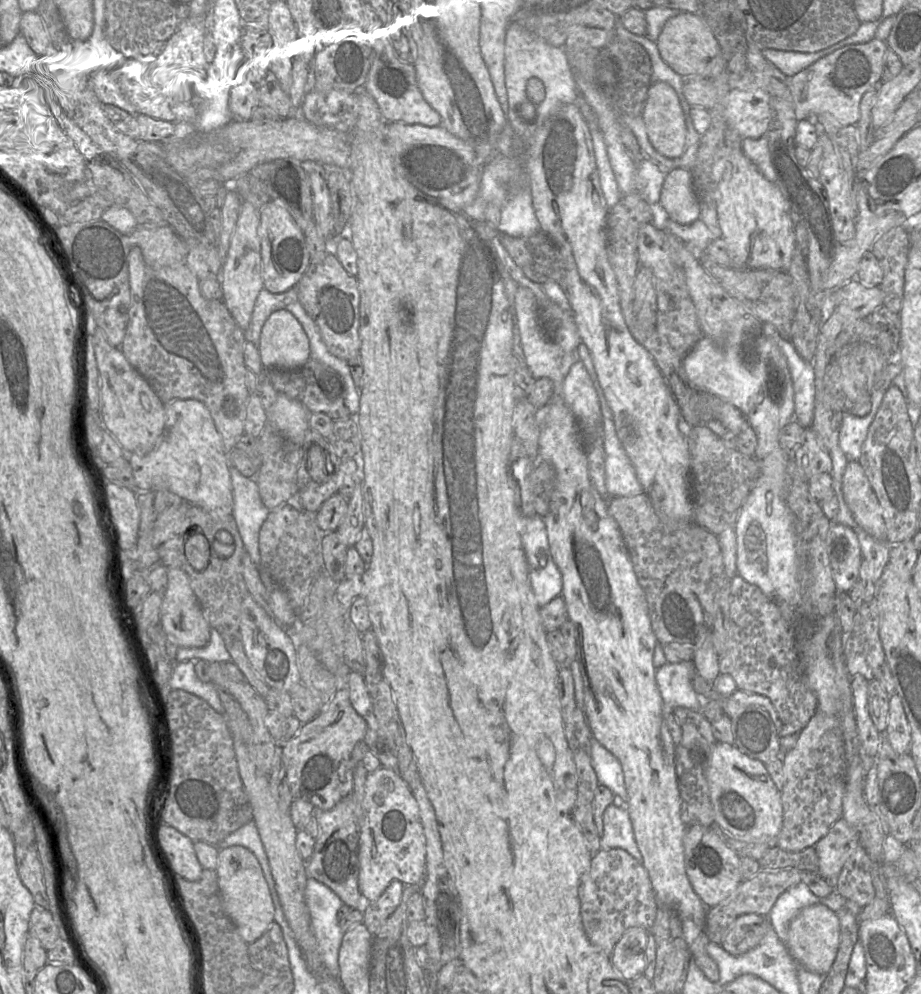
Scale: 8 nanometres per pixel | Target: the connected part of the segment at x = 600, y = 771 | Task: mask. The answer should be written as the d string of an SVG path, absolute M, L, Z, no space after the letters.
M593 736L591 740L591 761L599 784L608 787L616 795L618 802L625 803L627 790L622 765Z

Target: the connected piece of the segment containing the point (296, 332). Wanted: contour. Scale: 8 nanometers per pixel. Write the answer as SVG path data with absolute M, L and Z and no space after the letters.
M287 310L274 311L264 324L257 344L265 369L293 370L310 359L309 338Z

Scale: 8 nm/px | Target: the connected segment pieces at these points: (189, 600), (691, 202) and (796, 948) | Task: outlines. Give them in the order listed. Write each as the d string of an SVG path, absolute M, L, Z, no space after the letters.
M168 568L168 582L161 606L160 624L171 640L181 647L204 647L210 638L210 625L203 616L186 573L178 568Z
M675 169L667 173L660 203L677 223L690 224L700 219L700 204L692 188L690 170Z
M814 904L801 909L788 926L787 947L798 965L811 972L826 975L834 961L840 944L838 914L825 905Z

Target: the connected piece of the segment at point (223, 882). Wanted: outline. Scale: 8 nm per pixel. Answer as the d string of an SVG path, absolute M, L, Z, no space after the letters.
M243 846L219 850L215 869L222 909L241 938L251 944L260 938L274 921L275 907L261 865L255 855Z

